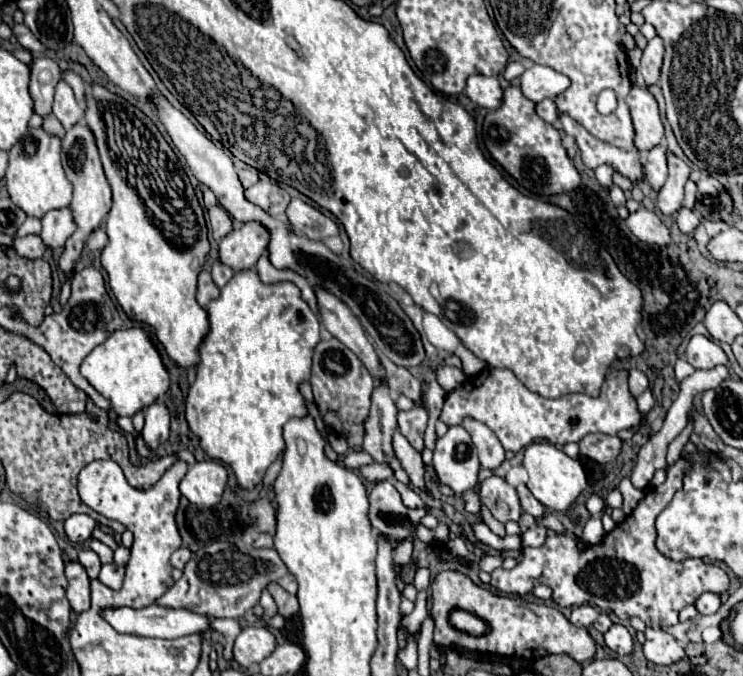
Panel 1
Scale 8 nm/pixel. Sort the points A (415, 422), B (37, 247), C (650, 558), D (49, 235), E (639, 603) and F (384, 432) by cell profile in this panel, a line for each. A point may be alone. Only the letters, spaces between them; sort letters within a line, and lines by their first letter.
A
B
C E
D
F

